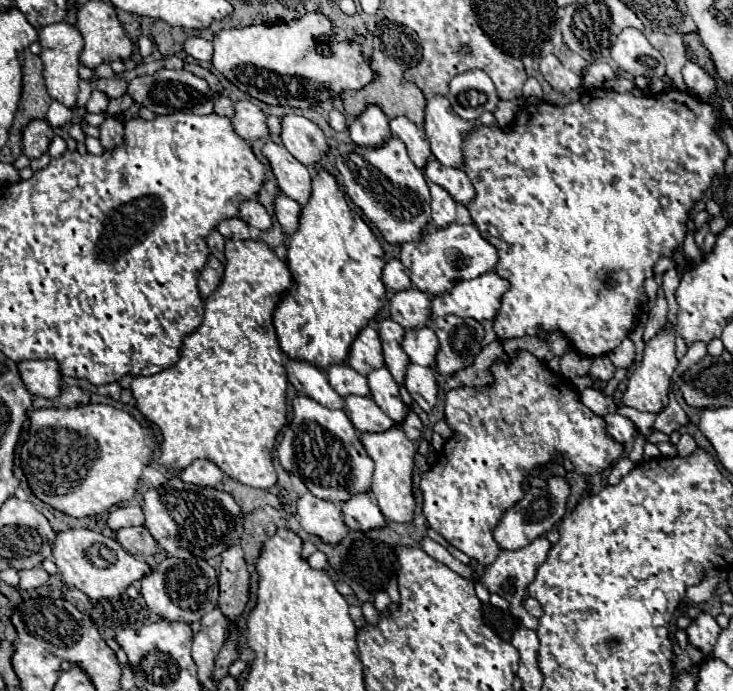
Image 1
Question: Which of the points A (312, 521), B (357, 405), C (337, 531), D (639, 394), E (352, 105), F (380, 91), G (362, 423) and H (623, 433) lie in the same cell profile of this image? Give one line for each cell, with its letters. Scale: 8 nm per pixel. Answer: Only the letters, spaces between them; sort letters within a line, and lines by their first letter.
A C
B G
D
E F
H

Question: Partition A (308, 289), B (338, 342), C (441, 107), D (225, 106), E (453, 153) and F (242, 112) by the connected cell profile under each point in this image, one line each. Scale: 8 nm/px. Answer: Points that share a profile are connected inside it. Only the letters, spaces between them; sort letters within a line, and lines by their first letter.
A B
C E
D
F

